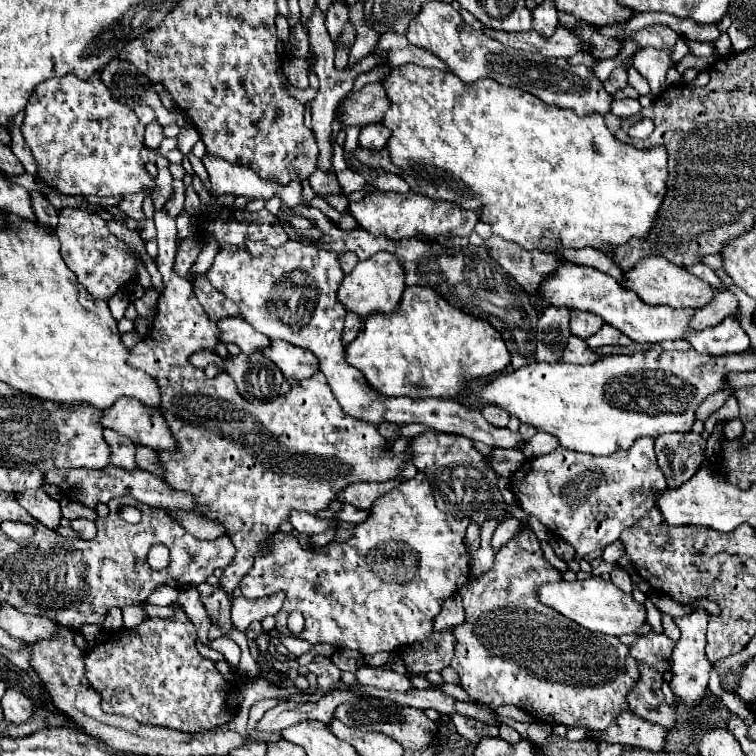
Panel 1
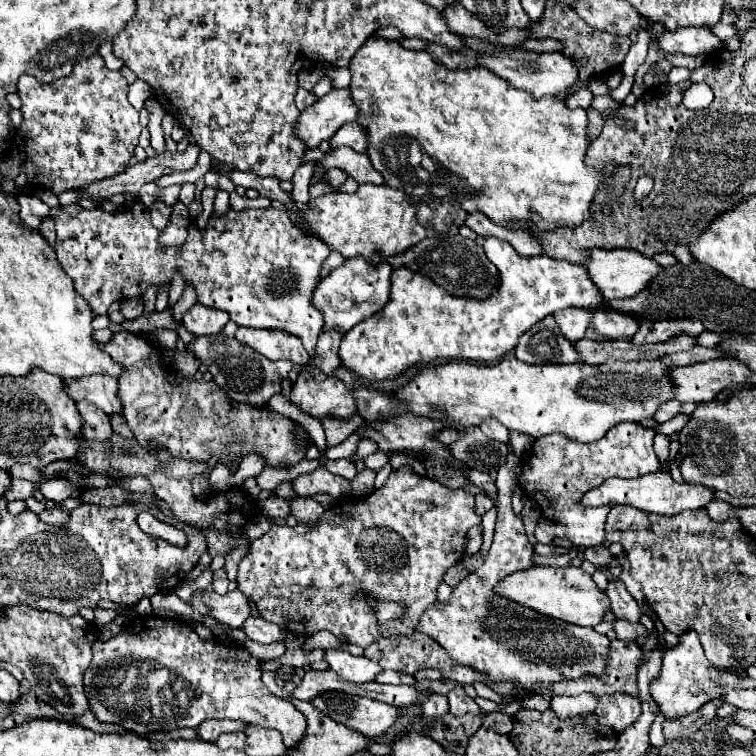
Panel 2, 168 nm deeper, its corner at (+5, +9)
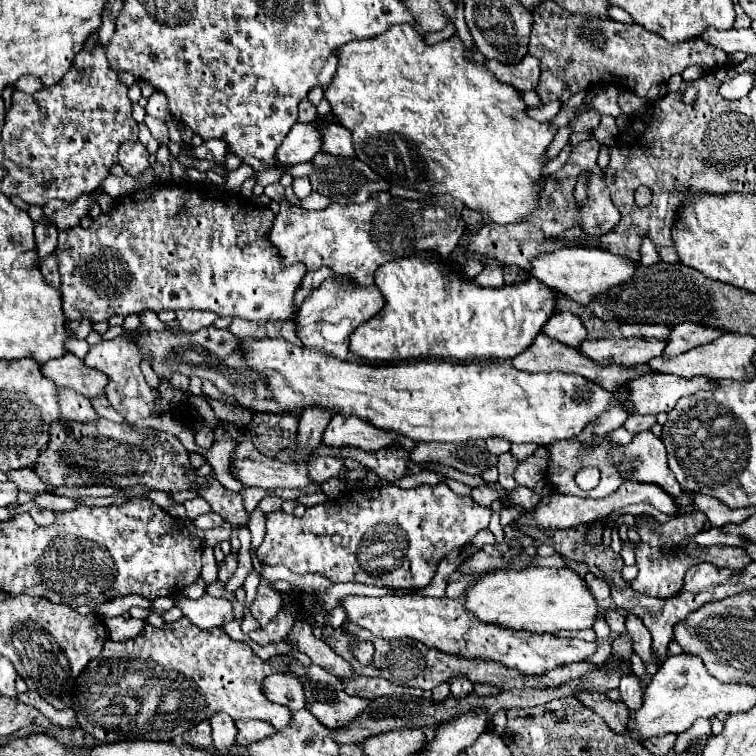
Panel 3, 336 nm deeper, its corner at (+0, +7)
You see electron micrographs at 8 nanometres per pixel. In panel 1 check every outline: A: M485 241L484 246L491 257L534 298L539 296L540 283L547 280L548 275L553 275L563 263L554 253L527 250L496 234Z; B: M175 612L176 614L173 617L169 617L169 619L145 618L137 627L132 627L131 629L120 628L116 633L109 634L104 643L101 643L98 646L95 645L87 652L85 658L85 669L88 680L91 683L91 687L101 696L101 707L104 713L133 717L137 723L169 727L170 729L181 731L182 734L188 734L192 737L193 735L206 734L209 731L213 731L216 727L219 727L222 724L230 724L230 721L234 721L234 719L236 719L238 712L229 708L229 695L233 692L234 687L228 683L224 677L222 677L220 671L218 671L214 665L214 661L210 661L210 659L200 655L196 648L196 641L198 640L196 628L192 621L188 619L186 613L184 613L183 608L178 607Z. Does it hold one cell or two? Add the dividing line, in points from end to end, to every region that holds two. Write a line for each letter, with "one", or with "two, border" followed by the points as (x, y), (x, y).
A: one
B: one

